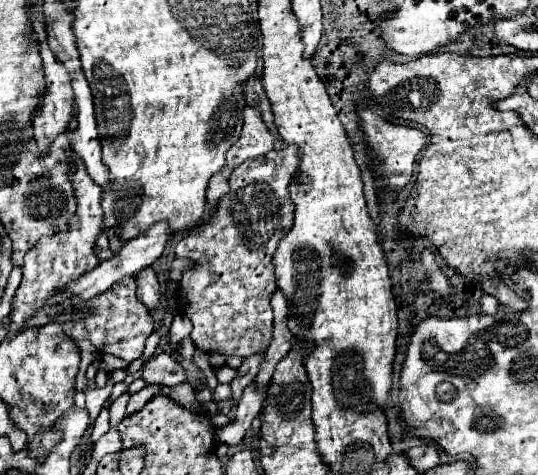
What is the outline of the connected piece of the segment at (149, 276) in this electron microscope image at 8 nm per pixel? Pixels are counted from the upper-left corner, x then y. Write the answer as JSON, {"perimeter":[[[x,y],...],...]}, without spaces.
{"perimeter":[[[146,267],[136,275],[138,283],[138,301],[148,307],[148,311],[154,311],[160,307],[160,283],[152,271],[152,267]]]}

